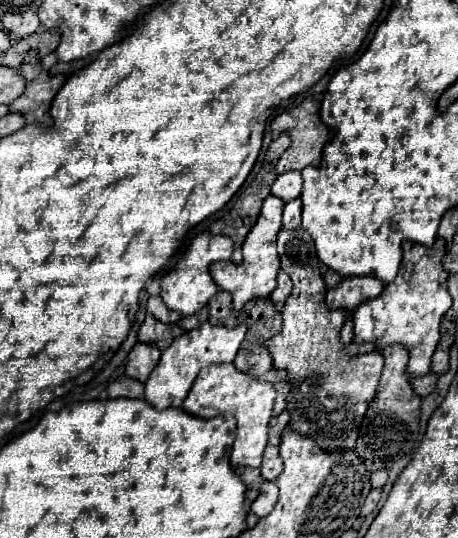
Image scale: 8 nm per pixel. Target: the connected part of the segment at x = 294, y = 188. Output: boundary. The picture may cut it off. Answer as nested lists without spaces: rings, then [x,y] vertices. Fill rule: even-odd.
[[[287,172],[287,174],[277,176],[277,180],[271,188],[271,194],[279,196],[285,202],[299,198],[299,194],[301,194],[301,172]]]

